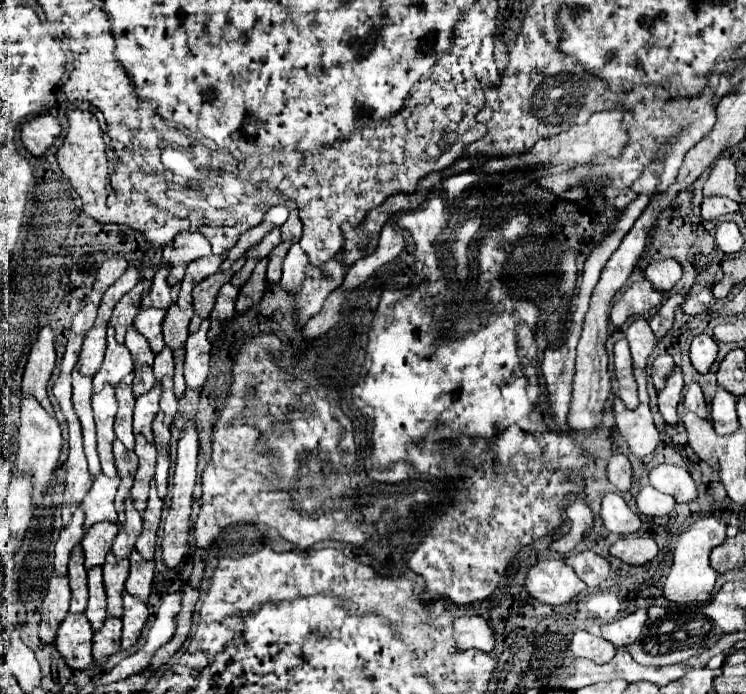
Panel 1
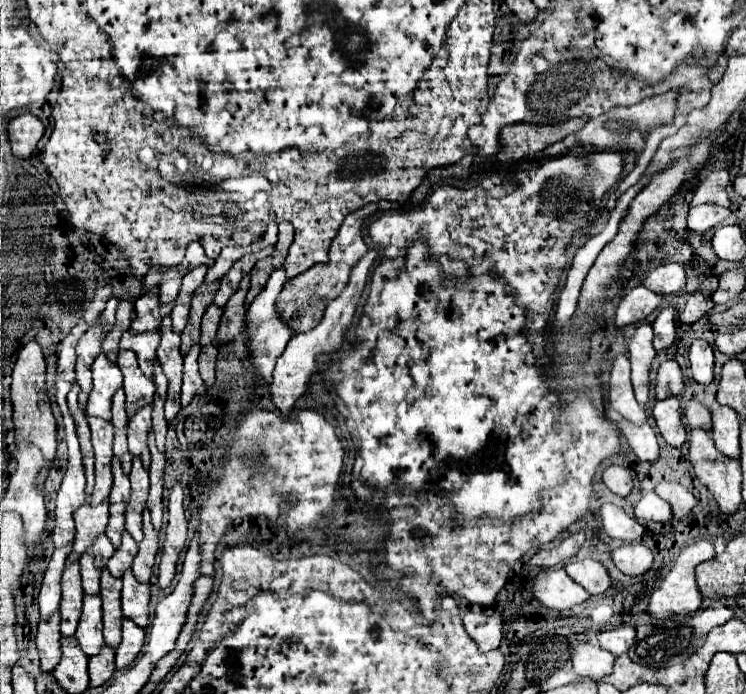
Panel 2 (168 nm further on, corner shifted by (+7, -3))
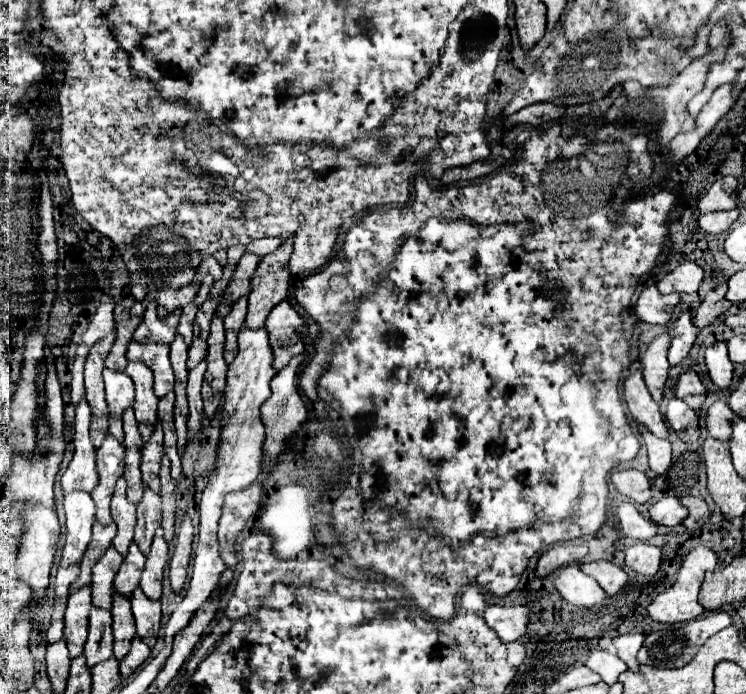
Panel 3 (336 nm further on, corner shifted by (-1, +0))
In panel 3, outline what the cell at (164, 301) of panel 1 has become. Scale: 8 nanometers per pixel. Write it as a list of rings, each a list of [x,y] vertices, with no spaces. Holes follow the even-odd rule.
[[[150,302],[144,312],[144,320],[140,322],[140,326],[134,332],[134,340],[170,344],[176,334],[178,318],[180,318],[180,310],[174,310],[166,318],[160,318],[156,312],[156,302]]]

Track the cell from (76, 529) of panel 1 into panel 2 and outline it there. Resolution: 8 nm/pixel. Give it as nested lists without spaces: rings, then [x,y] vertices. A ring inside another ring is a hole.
[[[70,547],[56,549],[50,563],[48,563],[48,569],[46,569],[46,575],[44,575],[44,581],[42,581],[42,589],[40,589],[40,597],[38,597],[42,619],[50,619],[58,611],[60,579],[62,579],[62,571],[64,571],[64,565],[66,565],[66,559],[68,559],[70,553],[72,553]]]

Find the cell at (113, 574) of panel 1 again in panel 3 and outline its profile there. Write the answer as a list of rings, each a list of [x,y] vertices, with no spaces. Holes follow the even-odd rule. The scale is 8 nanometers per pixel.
[[[114,592],[112,600],[114,600],[114,604],[112,604],[114,656],[118,660],[122,660],[130,650],[130,642],[136,634],[136,626],[134,626],[134,616],[132,616],[132,610],[130,610],[130,600],[126,596],[122,596],[120,592]]]

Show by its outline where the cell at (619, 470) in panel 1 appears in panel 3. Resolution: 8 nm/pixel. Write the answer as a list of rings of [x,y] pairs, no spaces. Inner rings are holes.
[[[624,468],[624,470],[616,470],[612,474],[612,484],[616,486],[616,490],[624,496],[628,496],[630,500],[644,504],[650,500],[650,480],[644,472],[634,470],[634,468]]]

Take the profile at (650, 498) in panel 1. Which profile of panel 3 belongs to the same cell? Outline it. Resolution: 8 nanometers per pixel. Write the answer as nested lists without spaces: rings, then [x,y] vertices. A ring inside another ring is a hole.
[[[668,496],[668,498],[662,498],[662,500],[654,502],[648,508],[648,514],[656,524],[676,526],[688,516],[688,510],[680,504],[680,500],[676,496]]]

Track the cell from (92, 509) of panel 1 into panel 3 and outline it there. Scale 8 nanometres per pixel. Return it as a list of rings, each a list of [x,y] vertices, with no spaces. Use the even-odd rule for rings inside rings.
[[[94,520],[94,526],[92,526],[92,540],[84,552],[84,558],[80,562],[80,576],[76,578],[74,586],[86,586],[90,584],[90,570],[92,570],[92,564],[96,564],[96,560],[104,554],[104,550],[112,544],[112,538],[116,536],[116,524],[110,522],[108,526],[102,526]]]

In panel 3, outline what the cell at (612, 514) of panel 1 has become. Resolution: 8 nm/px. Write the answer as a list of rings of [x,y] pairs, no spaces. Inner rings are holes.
[[[624,502],[618,506],[618,518],[620,518],[620,528],[624,536],[634,538],[634,540],[648,540],[656,534],[656,524],[648,518],[644,518],[634,504]]]

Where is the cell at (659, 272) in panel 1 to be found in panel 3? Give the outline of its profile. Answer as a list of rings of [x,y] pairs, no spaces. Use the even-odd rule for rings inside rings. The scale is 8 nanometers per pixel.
[[[684,262],[676,270],[666,274],[664,278],[660,278],[656,282],[656,288],[662,294],[670,294],[670,292],[692,294],[692,292],[698,290],[702,278],[704,278],[704,272],[702,272],[702,268],[696,262]]]

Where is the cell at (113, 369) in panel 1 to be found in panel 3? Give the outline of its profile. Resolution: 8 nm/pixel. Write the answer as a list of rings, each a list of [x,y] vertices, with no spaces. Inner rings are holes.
[[[104,368],[104,384],[106,384],[106,402],[108,402],[108,412],[110,412],[110,432],[118,440],[124,440],[122,412],[134,402],[132,378],[124,372]]]

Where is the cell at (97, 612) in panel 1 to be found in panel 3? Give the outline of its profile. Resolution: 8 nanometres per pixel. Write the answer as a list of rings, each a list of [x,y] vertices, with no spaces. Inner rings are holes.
[[[92,606],[88,616],[88,640],[84,646],[88,666],[100,664],[112,656],[112,614]]]

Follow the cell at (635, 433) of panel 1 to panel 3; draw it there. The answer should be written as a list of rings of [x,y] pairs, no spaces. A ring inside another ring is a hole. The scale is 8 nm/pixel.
[[[638,424],[638,432],[644,438],[644,444],[648,448],[648,460],[650,460],[650,470],[654,474],[664,474],[670,466],[670,442],[664,438],[654,436],[646,426]]]

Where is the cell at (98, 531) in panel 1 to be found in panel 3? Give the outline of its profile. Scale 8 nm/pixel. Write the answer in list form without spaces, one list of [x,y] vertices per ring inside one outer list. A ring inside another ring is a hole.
[[[110,546],[92,568],[92,604],[98,608],[112,608],[112,582],[122,564],[122,554]]]

